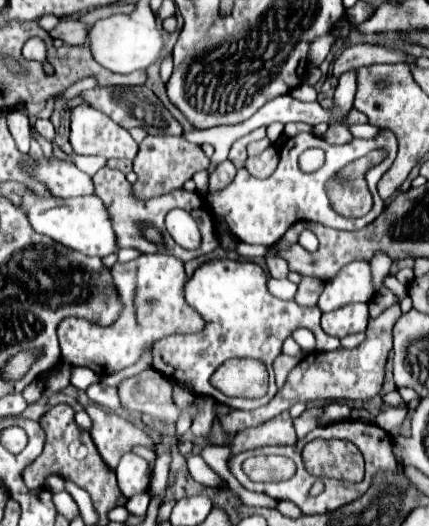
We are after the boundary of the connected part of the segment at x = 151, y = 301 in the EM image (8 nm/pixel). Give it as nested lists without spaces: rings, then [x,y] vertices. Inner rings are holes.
[[[166,253],[140,255],[134,261],[116,263],[112,267],[112,281],[124,303],[124,311],[114,325],[102,327],[78,317],[68,317],[58,325],[58,341],[66,363],[88,367],[98,375],[102,375],[102,371],[110,375],[136,363],[148,343],[174,333],[196,333],[202,329],[202,317],[198,317],[184,299],[186,273],[180,259]],[[130,279],[136,279],[136,293],[132,299]]]

